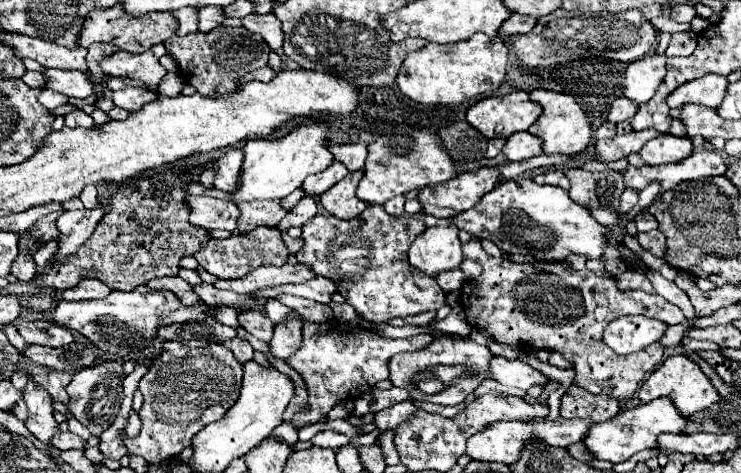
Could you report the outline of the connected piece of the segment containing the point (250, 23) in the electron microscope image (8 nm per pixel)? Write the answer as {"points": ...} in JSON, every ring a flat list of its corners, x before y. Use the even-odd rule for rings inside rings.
{"points":[[274,13,268,15,246,15,242,19,242,25,250,31,250,33,258,33,264,37,264,41,270,45,270,49,278,51,282,49,284,43,284,31,282,31,282,23,278,21,278,17]]}

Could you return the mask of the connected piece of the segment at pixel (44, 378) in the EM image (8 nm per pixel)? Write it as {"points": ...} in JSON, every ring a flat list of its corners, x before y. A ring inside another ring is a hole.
{"points":[[46,371,46,373,38,373,34,375,34,383,38,387,42,387,44,391,50,393,52,401,58,401,62,405,68,403,68,393,64,391,64,387,72,381,72,373,66,371]]}

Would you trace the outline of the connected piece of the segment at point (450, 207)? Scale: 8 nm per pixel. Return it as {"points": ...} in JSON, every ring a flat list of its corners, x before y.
{"points":[[482,167,478,171,460,173,452,181,420,189,418,199,424,207,424,213,450,219,460,215,460,211,472,209,498,183,500,183,498,167]]}

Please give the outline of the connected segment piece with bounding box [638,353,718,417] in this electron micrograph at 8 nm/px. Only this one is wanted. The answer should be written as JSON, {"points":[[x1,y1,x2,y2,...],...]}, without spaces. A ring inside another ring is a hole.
{"points":[[672,355,672,357,668,357,644,383,642,383,642,387,640,387,640,391,638,391,638,397,640,397,640,401,644,403,648,403,648,401,652,401,652,399,656,399,656,397,670,397,674,403,676,403,676,407,678,407,678,411,682,413,682,415,686,415,686,417,690,417,690,415,694,415,694,413,698,413,698,411,704,411,704,409,708,409,710,405,714,405,716,401,718,401,718,391,712,387,712,383,708,381,708,377,700,371,700,367,690,359,690,357,686,357,686,355]]}

